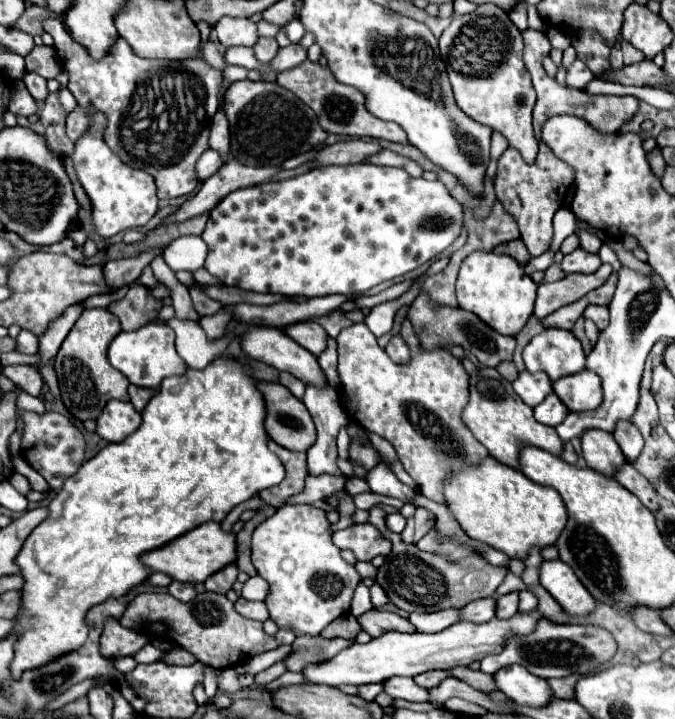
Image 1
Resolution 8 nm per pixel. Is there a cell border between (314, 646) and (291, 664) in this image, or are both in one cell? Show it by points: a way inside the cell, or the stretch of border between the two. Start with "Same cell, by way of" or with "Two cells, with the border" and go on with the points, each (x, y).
Same cell, by way of (304, 655)

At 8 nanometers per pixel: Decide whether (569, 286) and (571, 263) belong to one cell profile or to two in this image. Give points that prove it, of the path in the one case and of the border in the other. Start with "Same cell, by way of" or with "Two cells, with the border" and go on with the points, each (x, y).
Two cells, with the border (566, 276), (576, 273), (596, 273), (596, 271), (598, 271), (598, 269), (603, 264)

